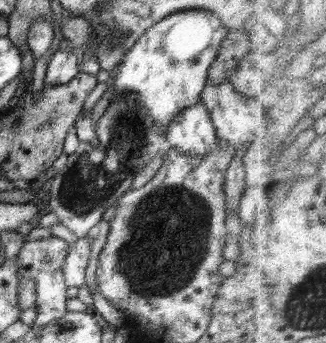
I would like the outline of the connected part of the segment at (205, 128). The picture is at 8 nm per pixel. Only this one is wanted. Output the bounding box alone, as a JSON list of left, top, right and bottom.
[165,103,220,155]

